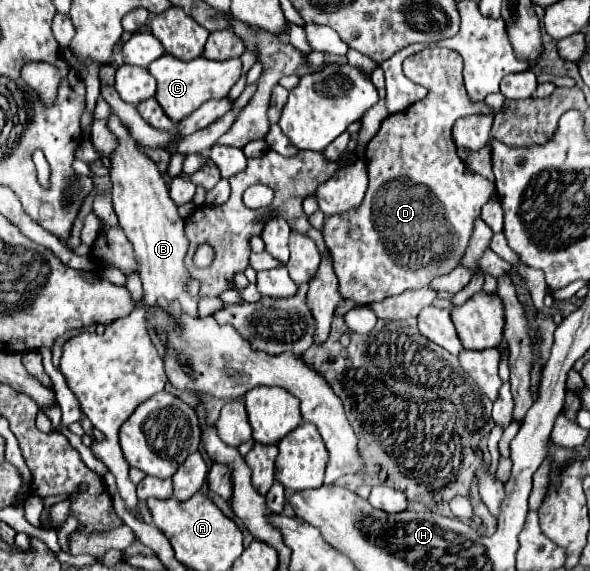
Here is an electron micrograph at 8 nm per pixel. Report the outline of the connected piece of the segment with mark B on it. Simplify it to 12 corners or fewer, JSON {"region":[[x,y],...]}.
{"region":[[115,112],[111,198],[147,306],[197,318],[185,220]]}

